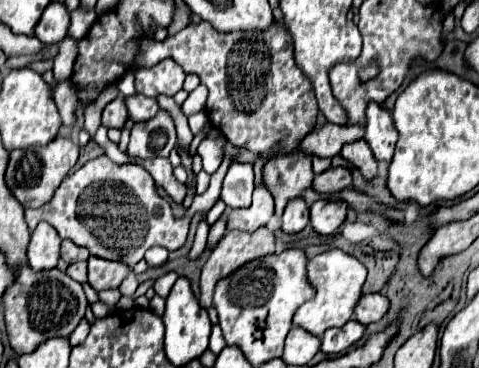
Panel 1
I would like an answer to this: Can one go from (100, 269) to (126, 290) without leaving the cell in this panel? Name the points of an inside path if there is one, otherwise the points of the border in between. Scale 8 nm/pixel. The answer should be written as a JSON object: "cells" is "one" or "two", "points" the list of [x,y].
{"cells":"two","points":[[118,288],[121,285],[121,282],[127,277],[127,274],[129,274],[129,272],[132,271]]}

